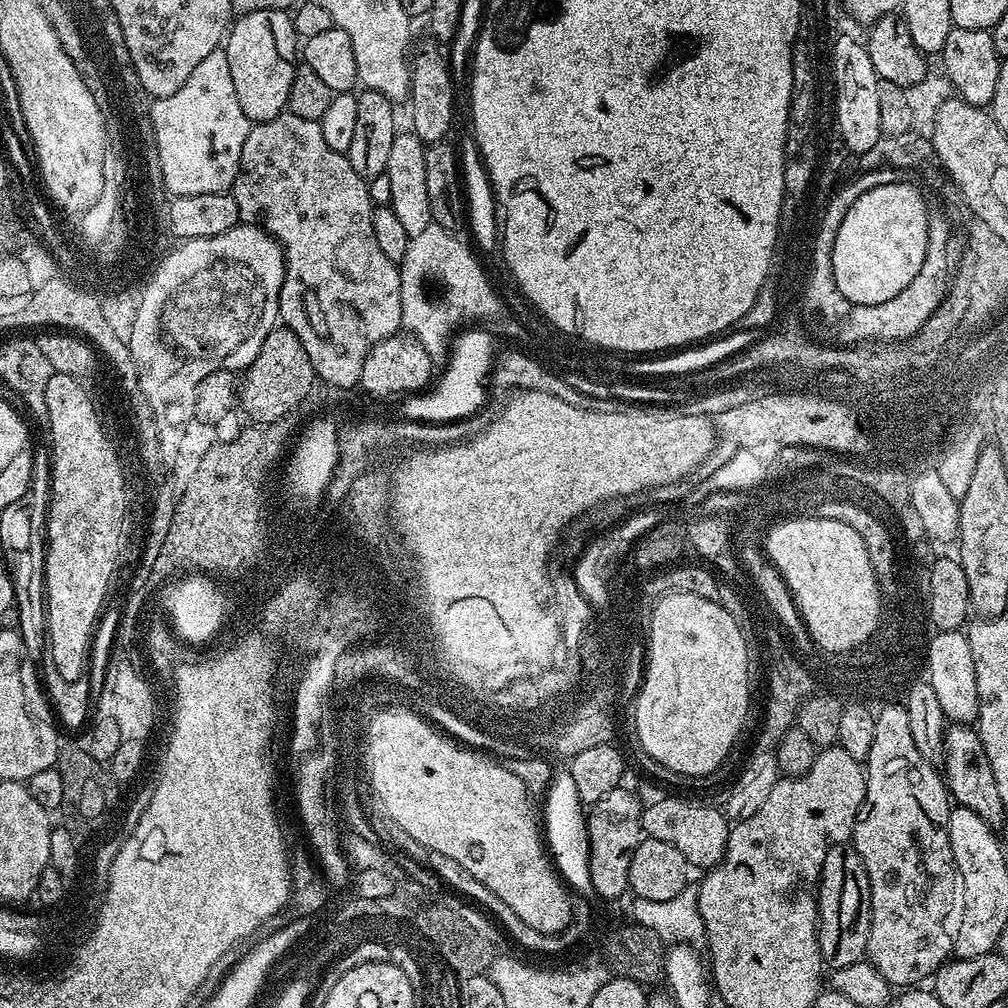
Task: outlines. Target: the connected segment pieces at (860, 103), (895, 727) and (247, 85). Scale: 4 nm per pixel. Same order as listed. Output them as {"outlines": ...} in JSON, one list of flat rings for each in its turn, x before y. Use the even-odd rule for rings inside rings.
{"outlines":[[[840,36,832,44,832,63,834,81,834,111,838,139,845,143,852,154,870,153,871,146,881,138,882,121,878,107,878,86,881,78,870,62,870,54,863,43,852,36]],[[903,703,888,704,884,709,876,712,876,725,874,726,874,742,870,746,870,754,866,761,866,794,862,806,856,815,856,825,852,831,850,841,857,854,866,866,866,874,870,882,872,895,872,917,870,918,870,938,868,939,867,959,881,974,887,978,889,985,904,984,900,986,916,986,919,980,931,977,953,955,952,947,958,934,958,926,962,922,964,913,964,883,960,877,958,866,954,863,954,854,950,846,948,833,948,819,952,813,953,805,950,803,950,793,945,777,938,771,937,765,928,760,914,746,914,738,910,734,910,718,906,714]],[[267,8,237,15,226,36,226,51,230,62,230,78,234,78,234,94,238,94,238,106,242,106,242,114,246,114,248,120,273,120,279,112,287,109,290,86,298,67,295,62,298,60,298,37,287,11]]]}

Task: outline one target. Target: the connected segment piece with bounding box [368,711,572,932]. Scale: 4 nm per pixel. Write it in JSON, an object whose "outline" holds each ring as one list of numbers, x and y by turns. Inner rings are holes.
{"outline":[[402,711,399,716,380,716,376,719,376,724,372,724,368,756,372,763,372,780,376,780,376,793,380,795,380,800,384,800,387,812,392,812,392,817,400,820,400,825,408,828,411,836,416,836,419,844,432,844,430,850,438,850,438,854,454,858,454,862,458,862,462,870,474,874,474,878,478,878,478,882,482,882,486,890,498,894,498,898,502,898,502,902,506,902,506,906,510,906,510,910,514,910,514,914,518,914,522,922,534,926,534,930,561,932,572,921,572,900,569,889,553,865,545,837,536,840,536,824,532,824,532,812,528,812,528,800,524,800,524,788,520,788,520,780,516,780,516,776,504,772,504,768,496,768,496,764,488,764,488,760,480,760,480,751,449,738,440,728,433,726,423,717,407,711]]}

